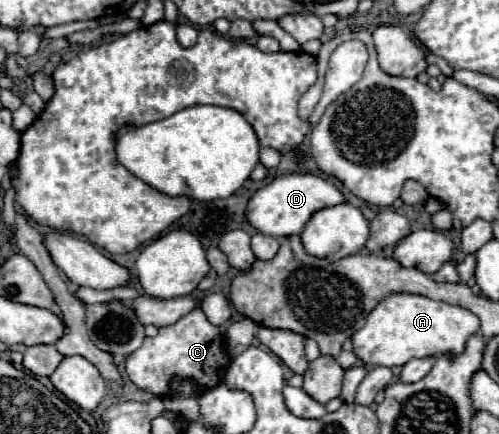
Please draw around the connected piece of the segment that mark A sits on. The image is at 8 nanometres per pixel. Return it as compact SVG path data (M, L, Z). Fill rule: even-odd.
M390 295L366 319L366 325L354 333L354 353L368 367L406 365L410 359L464 353L466 341L480 331L480 319L464 307L434 301L422 295Z

